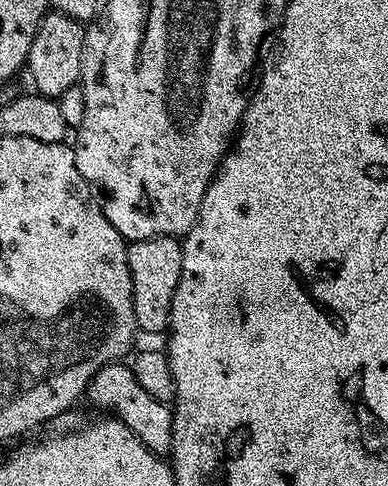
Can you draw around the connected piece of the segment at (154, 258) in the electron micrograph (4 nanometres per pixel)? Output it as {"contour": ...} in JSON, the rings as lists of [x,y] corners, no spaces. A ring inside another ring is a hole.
{"contour":[[[157,236],[149,240],[137,240],[128,245],[127,259],[133,288],[135,325],[142,333],[144,330],[147,334],[162,335],[170,327],[173,292],[177,292],[177,284],[181,280],[183,247],[180,239]]]}

